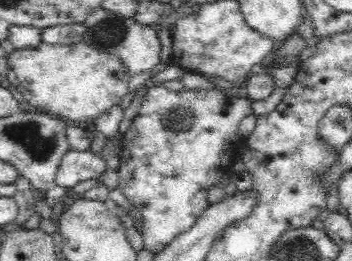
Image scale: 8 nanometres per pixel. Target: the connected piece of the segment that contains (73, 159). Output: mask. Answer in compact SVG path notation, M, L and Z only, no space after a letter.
M90 148L87 150L69 149L62 158L55 176L57 186L67 187L69 191L78 182L97 179L105 170L105 159Z

